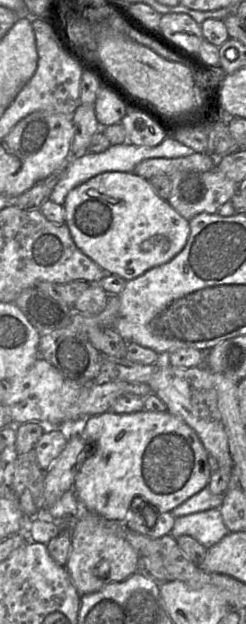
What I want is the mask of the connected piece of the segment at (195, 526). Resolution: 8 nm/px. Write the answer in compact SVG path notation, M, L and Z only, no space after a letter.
M213 508L175 518L170 534L175 539L182 535L190 536L208 549L228 533L220 509Z

